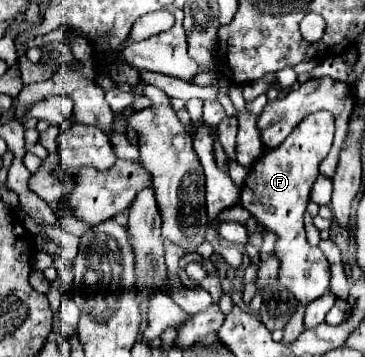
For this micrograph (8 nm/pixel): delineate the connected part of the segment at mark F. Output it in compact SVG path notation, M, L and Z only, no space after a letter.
M319 110L303 118L297 128L277 148L267 150L245 178L241 206L261 224L263 230L277 236L275 256L279 260L277 282L293 292L301 306L319 300L329 292L329 262L319 248L311 248L305 240L303 214L307 210L311 186L319 176L319 164L329 154L333 142L333 114Z

